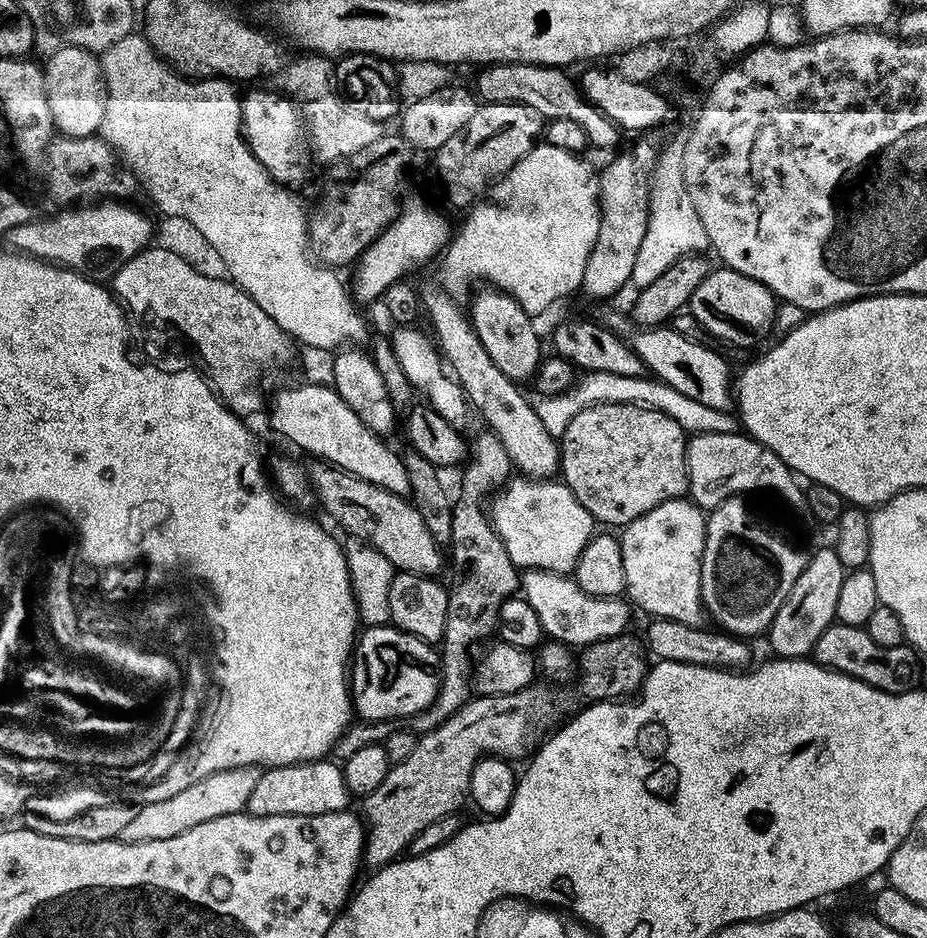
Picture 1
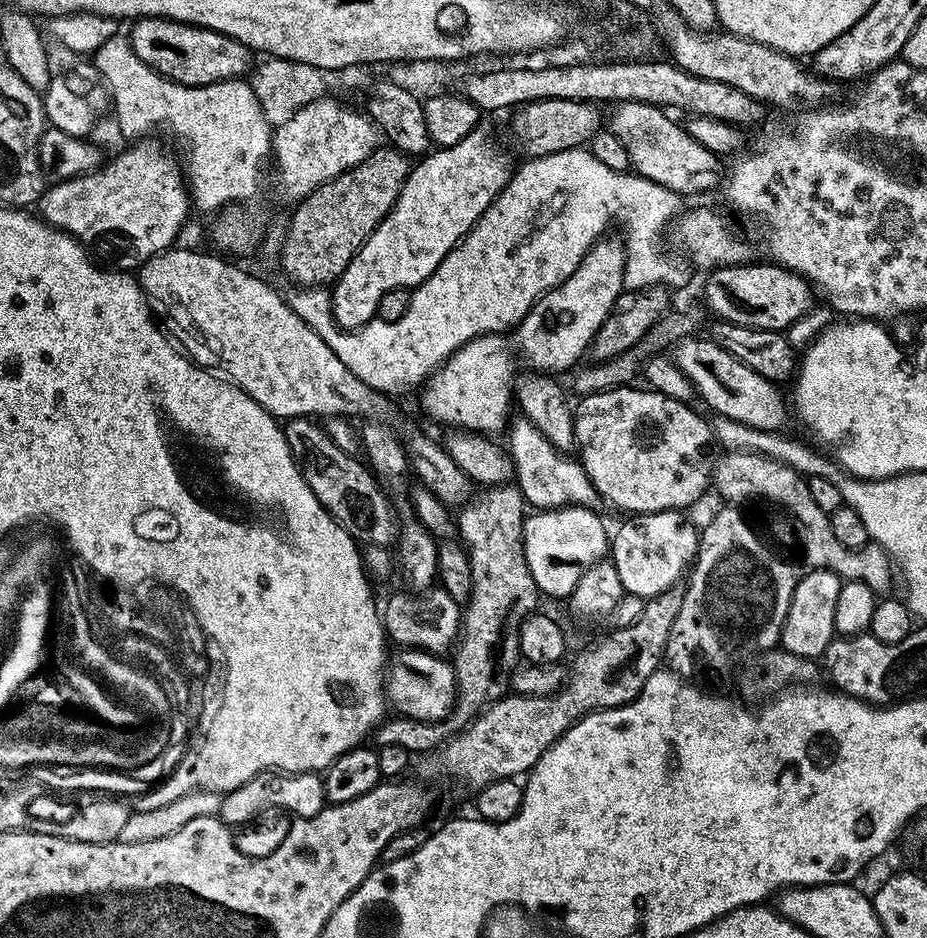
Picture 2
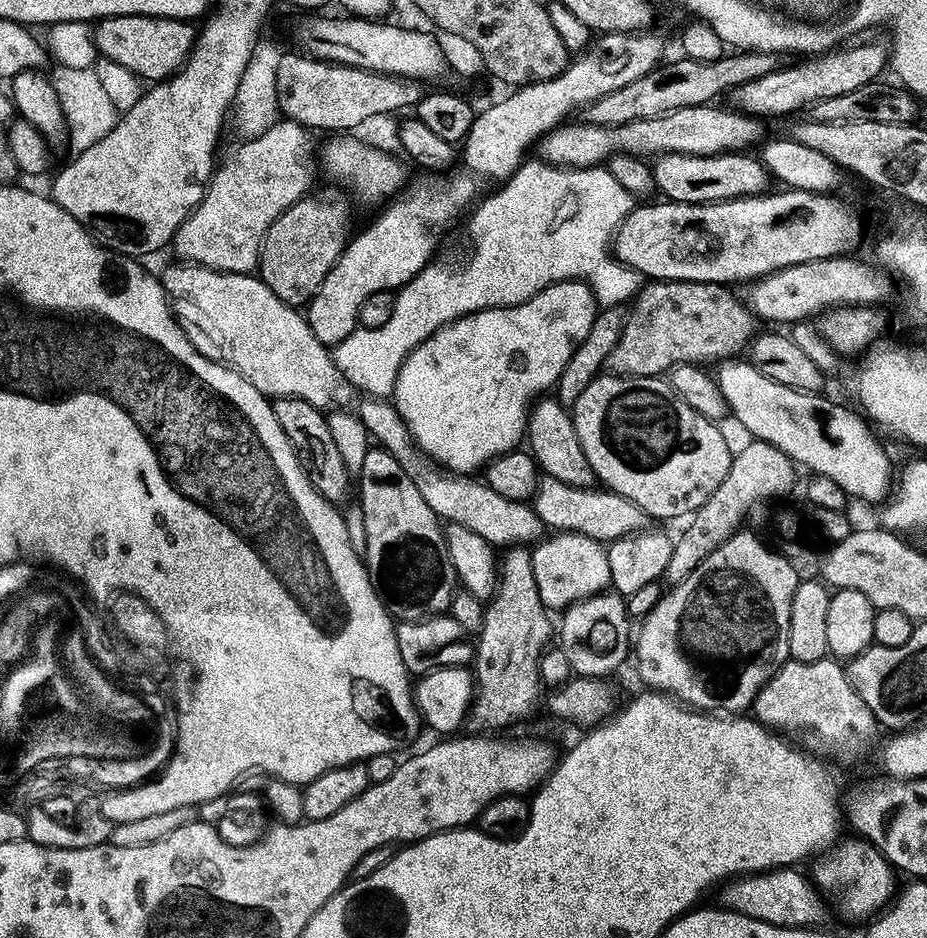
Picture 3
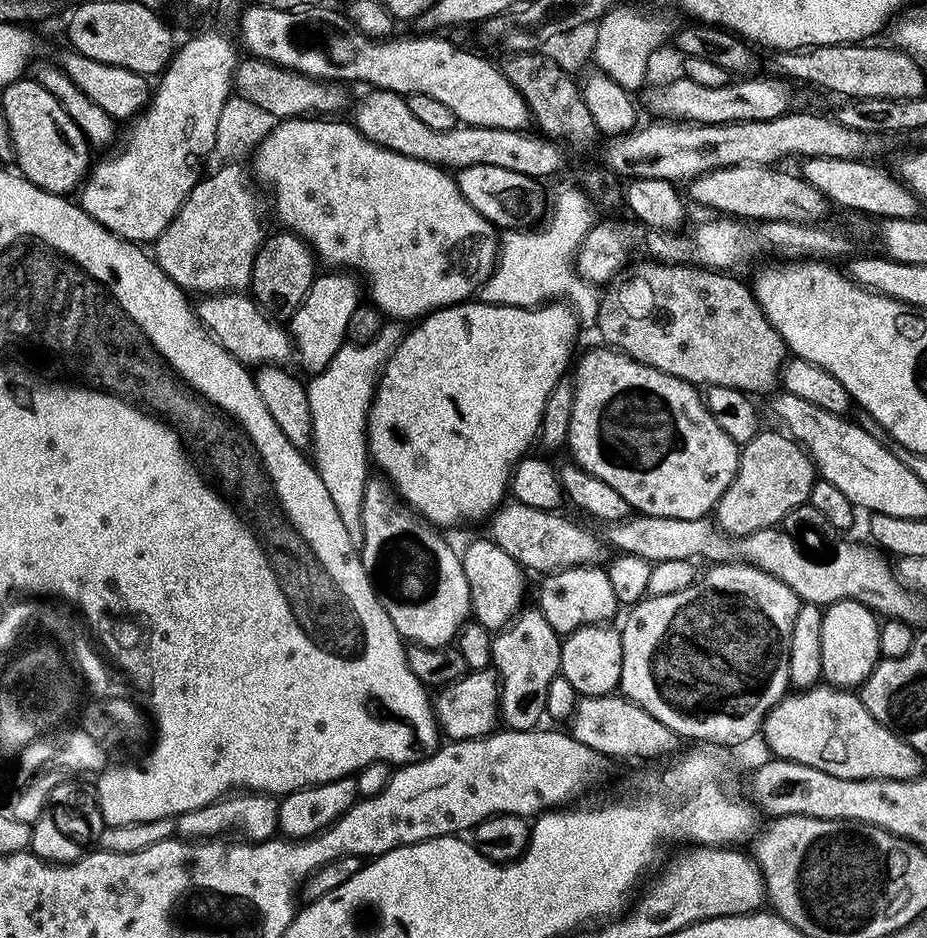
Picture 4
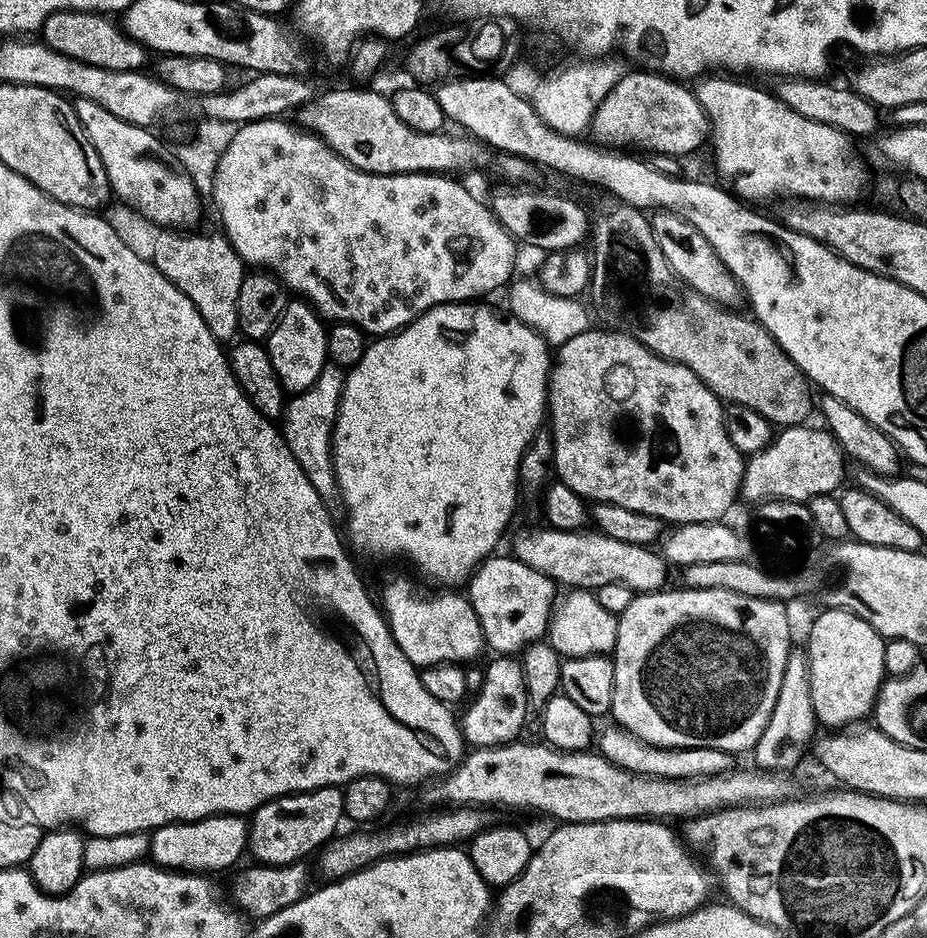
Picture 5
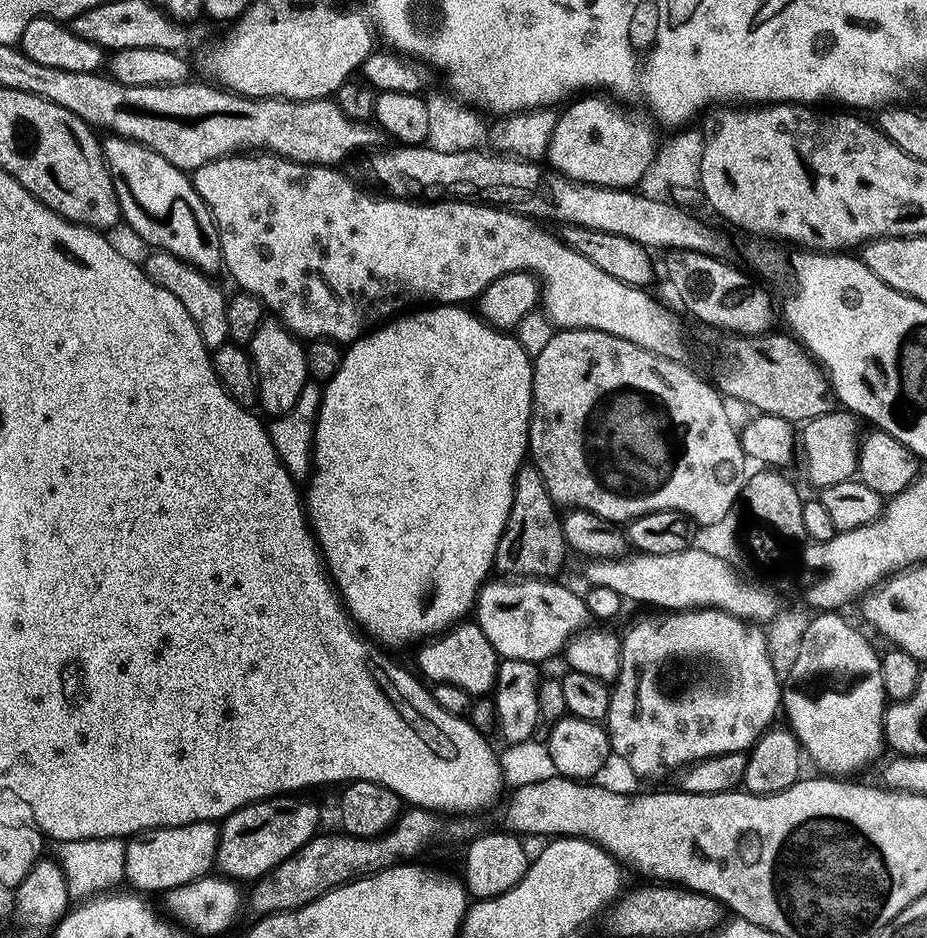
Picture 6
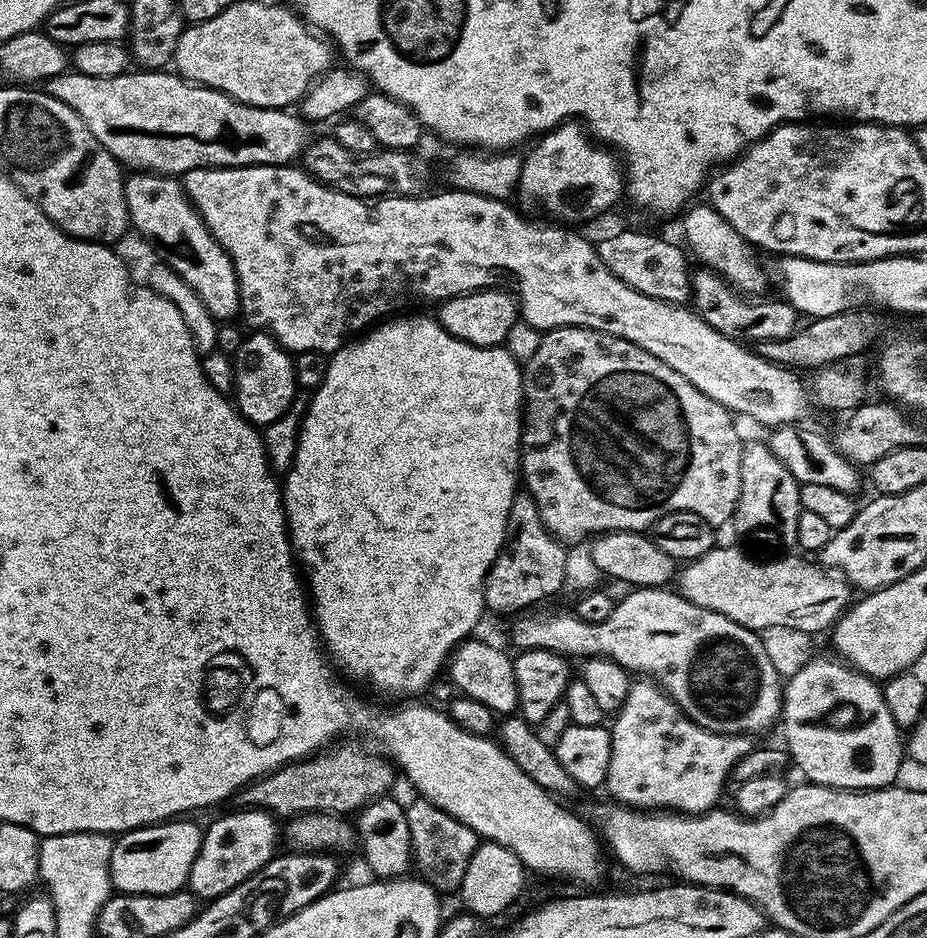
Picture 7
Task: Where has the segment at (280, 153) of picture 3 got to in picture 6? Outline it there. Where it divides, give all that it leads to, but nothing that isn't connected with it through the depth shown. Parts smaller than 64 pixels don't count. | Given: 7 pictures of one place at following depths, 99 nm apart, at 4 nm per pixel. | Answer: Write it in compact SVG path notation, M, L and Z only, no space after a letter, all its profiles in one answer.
M152 250L147 253L149 256L142 260L144 273L162 290L170 290L182 306L186 306L186 314L194 318L194 326L198 326L198 334L202 334L202 342L209 350L215 350L218 346L229 343L228 331L226 330L226 306L228 296L218 285L213 277L207 272L200 272L193 264L186 263L169 252Z

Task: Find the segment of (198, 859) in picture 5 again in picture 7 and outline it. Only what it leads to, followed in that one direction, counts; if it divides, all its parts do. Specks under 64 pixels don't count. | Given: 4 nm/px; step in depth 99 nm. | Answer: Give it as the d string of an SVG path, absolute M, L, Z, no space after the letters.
M173 818L117 835L113 846L113 857L110 858L113 889L117 893L130 895L170 895L181 891L188 883L188 875L194 866L195 856L202 846L204 836L201 825L196 825L192 820L195 819Z

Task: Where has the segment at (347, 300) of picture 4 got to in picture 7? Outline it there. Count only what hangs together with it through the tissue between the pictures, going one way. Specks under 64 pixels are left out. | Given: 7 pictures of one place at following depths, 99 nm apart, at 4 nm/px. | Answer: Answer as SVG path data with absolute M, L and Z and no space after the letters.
M252 330L234 353L234 403L236 411L257 426L267 426L285 416L298 393L293 357L263 330Z

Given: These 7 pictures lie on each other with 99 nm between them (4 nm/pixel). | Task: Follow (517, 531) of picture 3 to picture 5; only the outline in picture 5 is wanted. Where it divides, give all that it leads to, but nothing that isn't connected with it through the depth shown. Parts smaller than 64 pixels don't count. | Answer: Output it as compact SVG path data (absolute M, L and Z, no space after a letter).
M551 526L543 527L536 528L533 532L528 528L522 529L512 540L511 555L521 560L526 566L546 574L550 579L556 581L557 585L563 586L565 589L595 590L606 586L610 582L618 582L632 589L633 593L643 594L661 591L667 585L664 583L668 580L669 565L666 563L663 555L651 547L643 544L631 544L630 542L618 542L618 538L610 538L606 534L595 530L567 532L566 530L560 530Z

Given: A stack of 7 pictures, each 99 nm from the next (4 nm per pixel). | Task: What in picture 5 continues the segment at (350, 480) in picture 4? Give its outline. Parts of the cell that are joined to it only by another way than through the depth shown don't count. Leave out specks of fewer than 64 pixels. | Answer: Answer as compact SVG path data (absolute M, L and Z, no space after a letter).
M325 366L322 374L304 392L295 393L287 401L282 413L282 431L284 441L294 454L298 466L310 478L310 486L318 490L325 504L332 506L337 503L336 475L332 469L332 424L336 421L336 405L340 403L340 392L344 389L345 373L336 366Z

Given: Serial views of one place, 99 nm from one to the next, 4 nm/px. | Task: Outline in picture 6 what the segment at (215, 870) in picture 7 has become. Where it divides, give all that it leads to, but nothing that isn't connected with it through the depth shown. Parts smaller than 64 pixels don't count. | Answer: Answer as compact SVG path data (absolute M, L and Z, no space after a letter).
M298 796L272 797L247 804L225 817L219 825L215 869L235 882L254 882L294 855L317 835L320 812L317 806Z

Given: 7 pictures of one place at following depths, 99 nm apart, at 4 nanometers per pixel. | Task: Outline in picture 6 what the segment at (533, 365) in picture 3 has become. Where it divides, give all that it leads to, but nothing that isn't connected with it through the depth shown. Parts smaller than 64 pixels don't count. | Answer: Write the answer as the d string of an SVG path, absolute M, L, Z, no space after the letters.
M432 306L429 309L429 312L409 311L399 318L389 319L387 322L373 328L372 331L359 336L357 340L353 340L351 344L343 349L341 364L333 376L323 385L320 397L320 412L316 415L316 427L312 433L312 468L314 471L311 473L310 479L306 484L306 487L308 487L308 492L306 488L306 511L312 535L316 537L316 542L324 557L328 574L332 578L332 583L336 585L336 591L340 593L340 598L343 600L348 613L369 637L375 638L388 650L400 648L403 644L413 643L412 645L415 645L425 638L435 638L447 632L449 628L461 623L467 617L464 615L467 612L469 615L473 611L476 595L484 587L490 573L493 571L496 563L498 542L502 538L502 530L506 530L506 518L510 518L510 506L511 499L514 498L516 472L519 471L521 465L526 460L526 453L528 452L528 423L532 420L533 357L520 344L515 335L509 334L507 331L499 328L491 328L486 321L480 319L475 311L467 312L467 307L464 306Z

